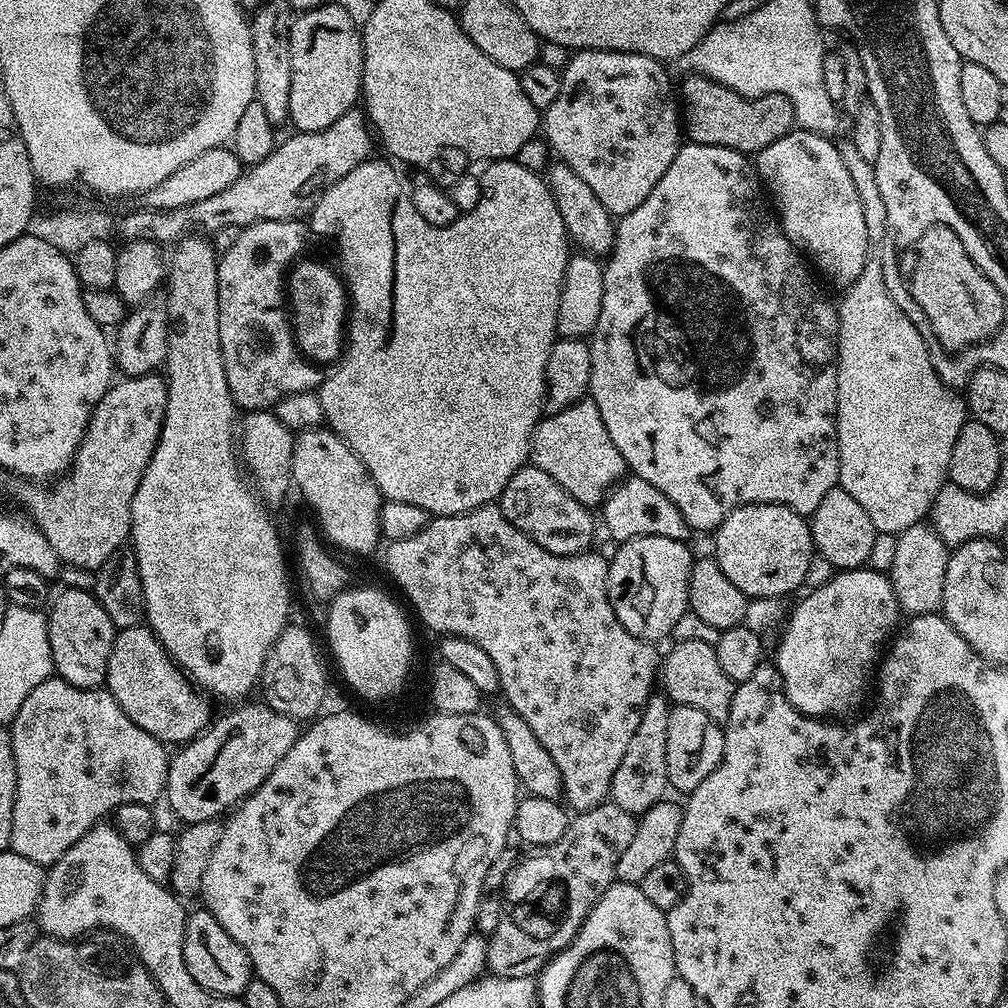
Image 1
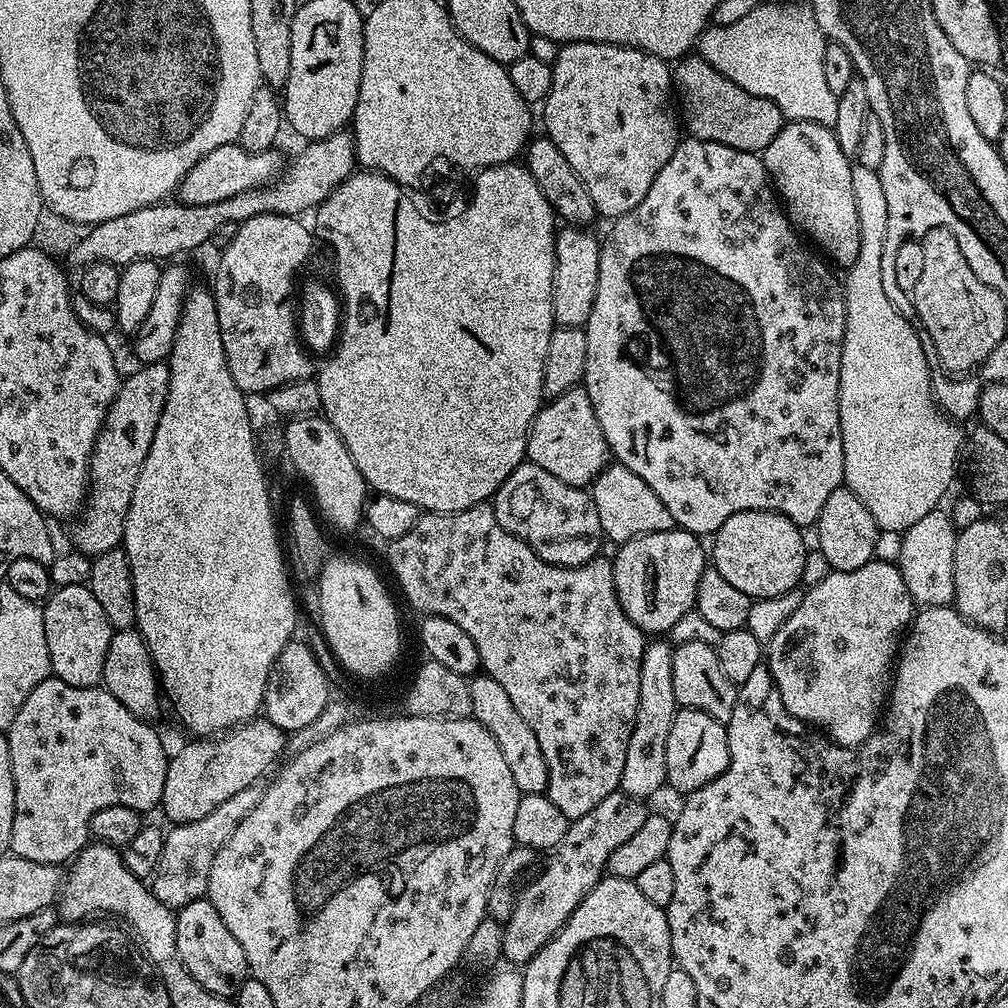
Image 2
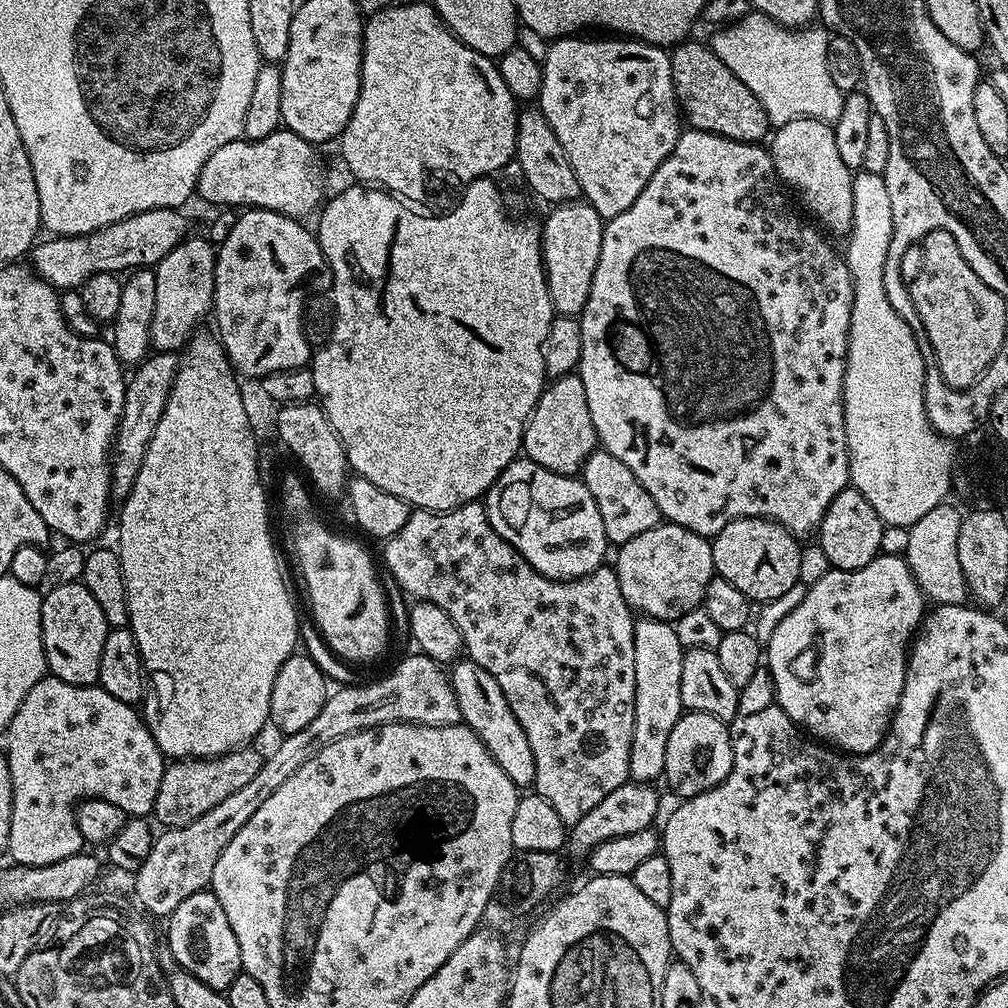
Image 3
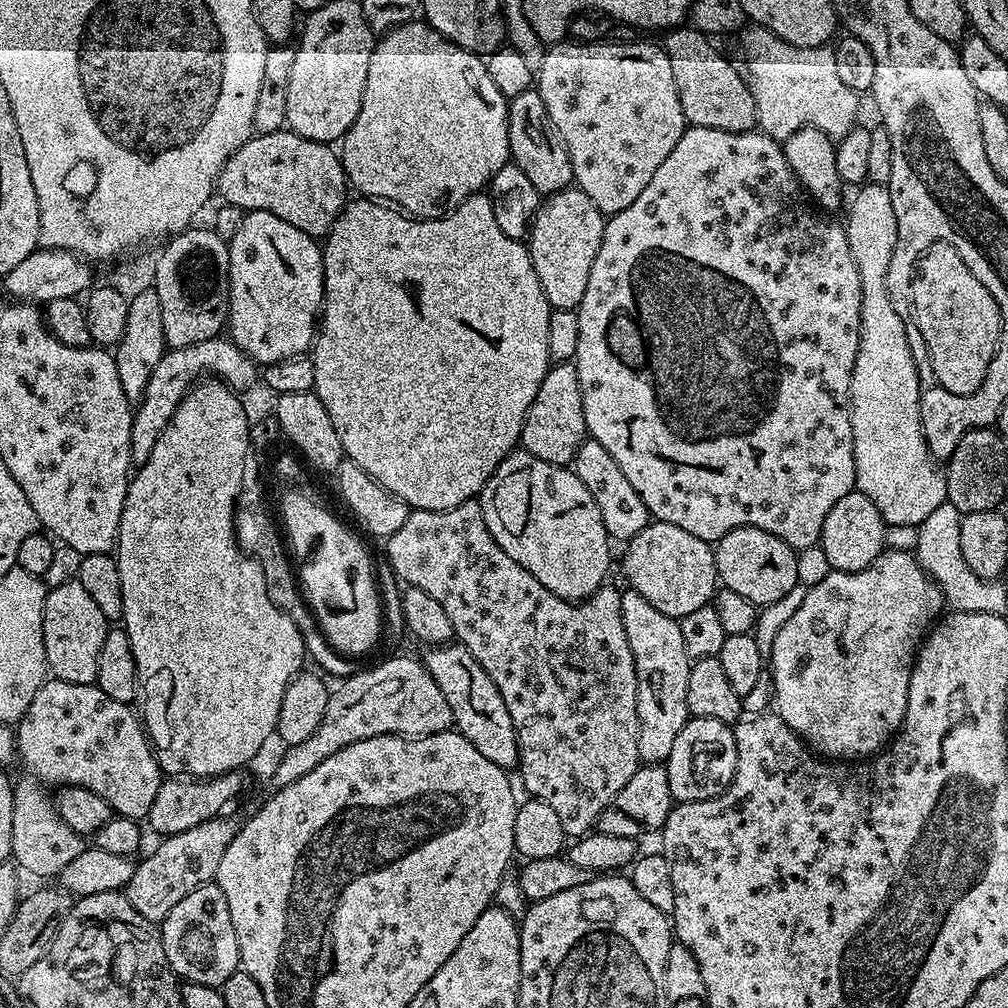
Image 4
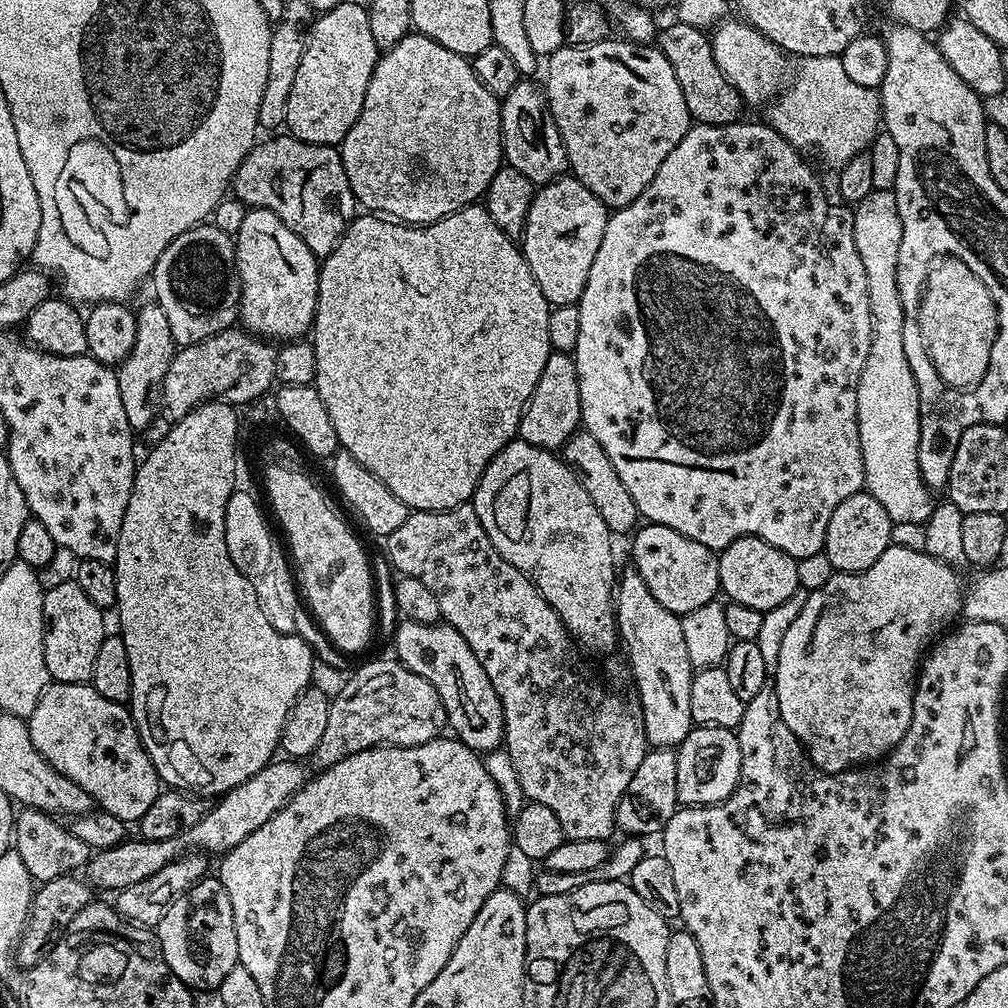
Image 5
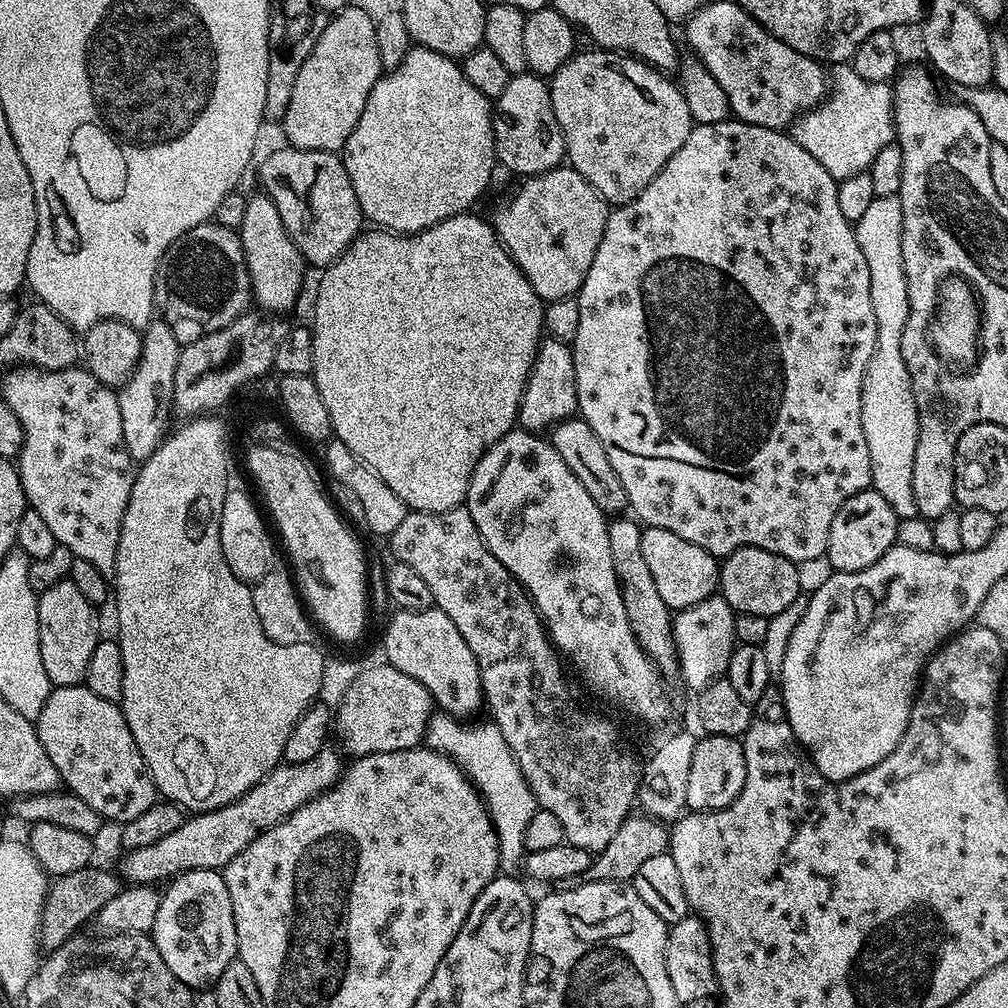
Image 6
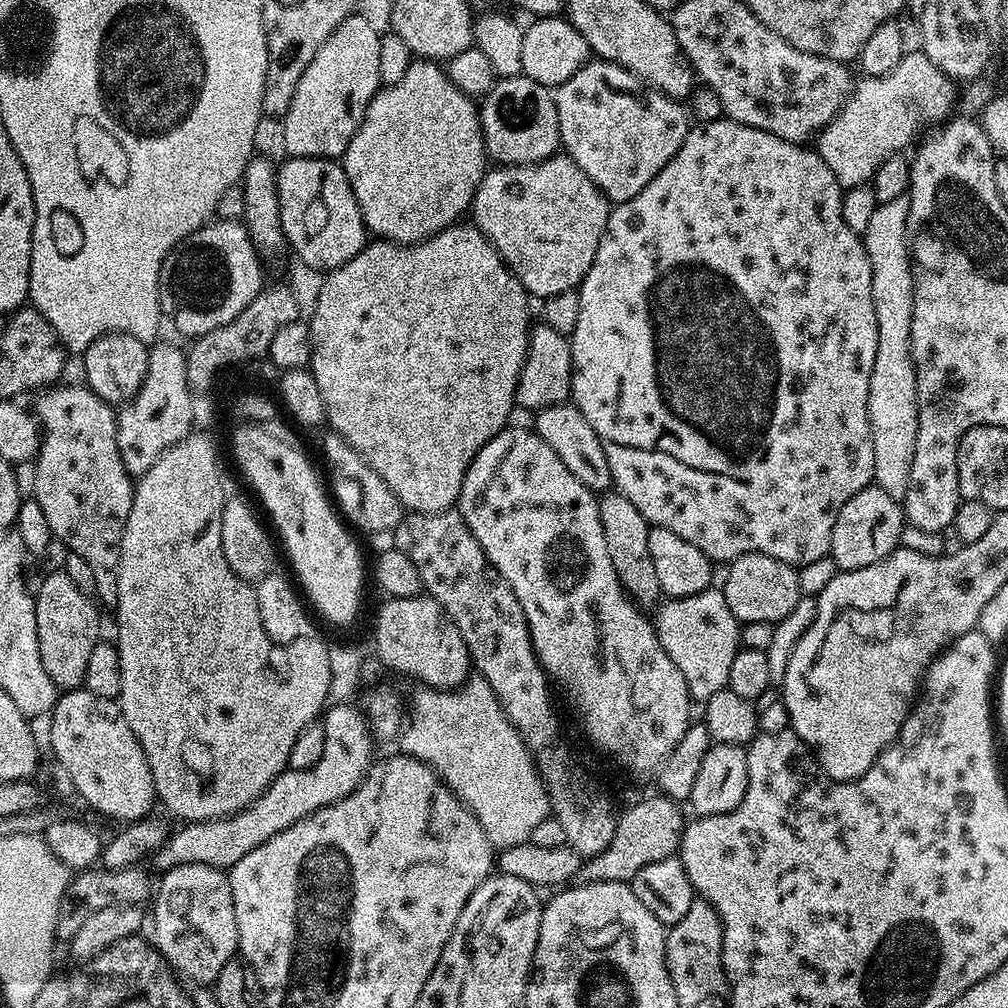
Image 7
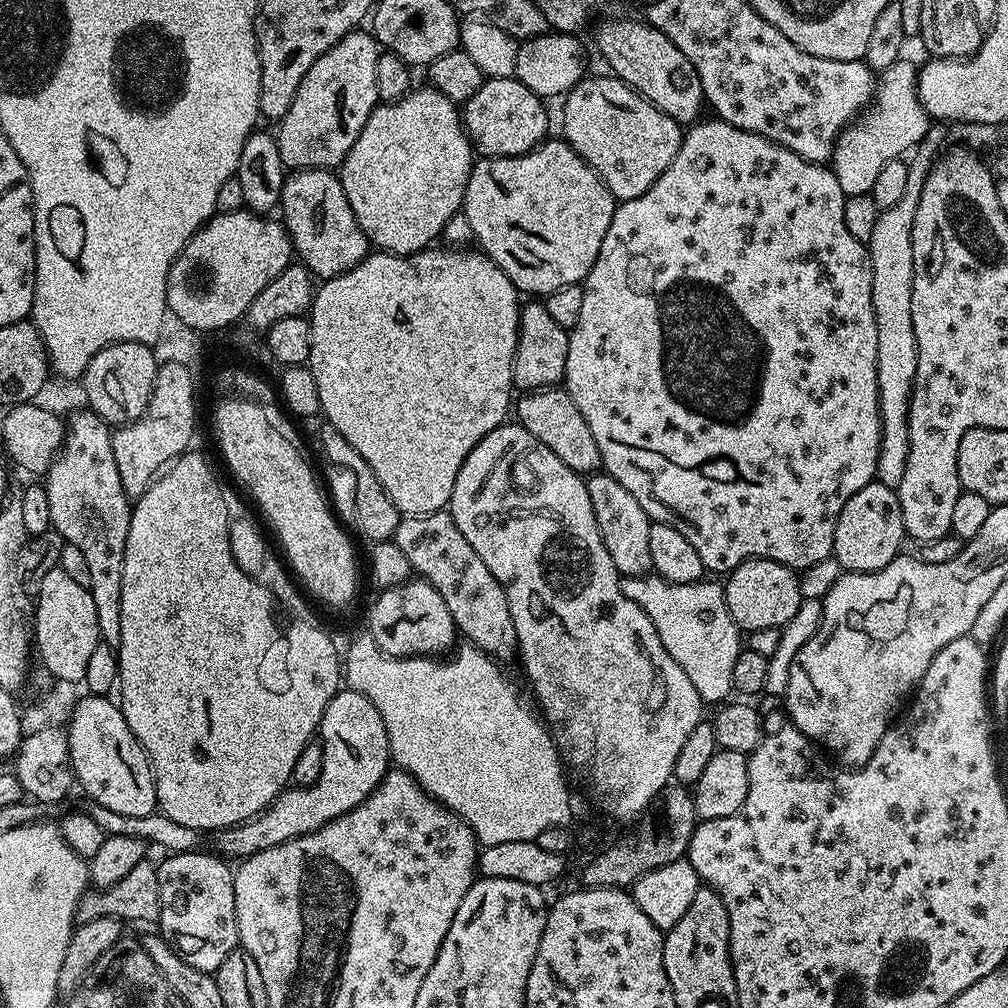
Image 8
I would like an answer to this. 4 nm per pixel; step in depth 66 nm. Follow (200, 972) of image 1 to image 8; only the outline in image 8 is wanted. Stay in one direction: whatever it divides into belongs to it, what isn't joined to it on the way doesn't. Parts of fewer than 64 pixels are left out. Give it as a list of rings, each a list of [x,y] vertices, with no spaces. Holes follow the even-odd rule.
[[[200,851],[174,852],[156,864],[160,895],[158,932],[194,970],[214,974],[240,943],[234,914],[234,872],[219,855]]]

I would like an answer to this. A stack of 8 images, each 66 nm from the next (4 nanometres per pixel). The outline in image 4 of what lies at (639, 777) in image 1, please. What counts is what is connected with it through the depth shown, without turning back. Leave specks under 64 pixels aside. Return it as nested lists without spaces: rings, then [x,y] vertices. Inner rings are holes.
[[[631,590],[621,591],[622,626],[626,626],[626,638],[630,638],[630,654],[634,654],[634,666],[638,678],[638,754],[644,764],[663,765],[668,759],[670,749],[674,746],[674,738],[678,738],[678,730],[690,718],[686,690],[690,683],[690,670],[693,661],[686,650],[686,642],[682,638],[679,619],[662,614],[642,594]]]

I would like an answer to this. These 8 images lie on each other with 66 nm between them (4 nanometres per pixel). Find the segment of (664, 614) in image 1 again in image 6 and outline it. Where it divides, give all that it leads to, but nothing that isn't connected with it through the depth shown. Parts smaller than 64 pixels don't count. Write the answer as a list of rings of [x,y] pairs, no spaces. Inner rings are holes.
[[[645,527],[642,531],[642,555],[646,558],[646,567],[654,578],[658,594],[668,608],[689,608],[717,591],[720,583],[717,557],[702,550],[702,546],[694,546],[694,542],[686,542],[686,538],[678,538],[678,534],[670,530]]]

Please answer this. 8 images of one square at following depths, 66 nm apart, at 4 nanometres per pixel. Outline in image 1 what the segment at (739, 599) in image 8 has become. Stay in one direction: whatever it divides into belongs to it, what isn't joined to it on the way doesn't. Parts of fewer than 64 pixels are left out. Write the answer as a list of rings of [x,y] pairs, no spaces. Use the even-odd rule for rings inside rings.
[[[743,504],[715,529],[716,552],[714,559],[722,566],[722,574],[738,586],[748,597],[773,596],[787,598],[795,588],[805,587],[806,569],[814,555],[812,530],[809,521],[781,504]]]

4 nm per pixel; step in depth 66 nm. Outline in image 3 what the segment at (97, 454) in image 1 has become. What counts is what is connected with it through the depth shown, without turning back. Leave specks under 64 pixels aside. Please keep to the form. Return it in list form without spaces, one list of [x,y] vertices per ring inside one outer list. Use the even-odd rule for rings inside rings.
[[[156,352],[149,355],[131,373],[124,390],[124,410],[114,441],[114,459],[112,460],[112,494],[123,498],[130,494],[134,486],[134,478],[138,478],[138,470],[142,466],[142,458],[146,458],[146,450],[150,446],[150,438],[154,438],[154,430],[158,430],[158,422],[162,418],[162,410],[166,410],[166,402],[170,398],[170,390],[174,386],[178,356],[175,352]]]

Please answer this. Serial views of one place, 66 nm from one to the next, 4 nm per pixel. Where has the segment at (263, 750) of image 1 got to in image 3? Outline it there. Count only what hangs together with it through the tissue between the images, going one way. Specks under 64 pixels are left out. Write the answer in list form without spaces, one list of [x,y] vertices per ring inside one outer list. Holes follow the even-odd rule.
[[[245,746],[228,752],[225,756],[214,756],[210,760],[178,760],[169,763],[162,774],[162,786],[158,786],[158,798],[154,816],[164,823],[165,829],[190,826],[194,818],[202,818],[206,810],[214,810],[218,802],[230,798],[234,790],[242,790],[254,774],[264,765],[265,757],[255,752],[255,747]]]

